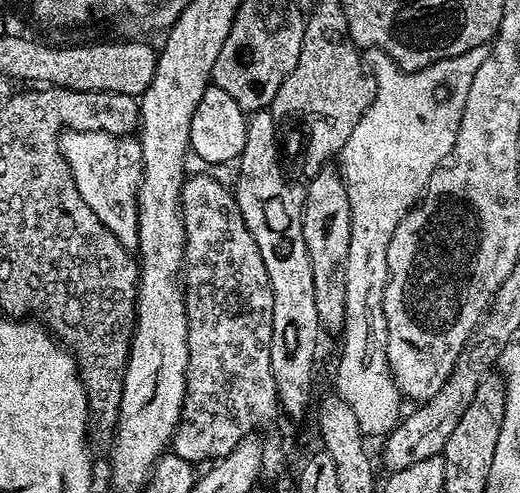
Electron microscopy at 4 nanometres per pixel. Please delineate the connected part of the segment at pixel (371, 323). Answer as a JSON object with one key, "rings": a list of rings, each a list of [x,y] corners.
{"rings":[[[489,44],[475,46],[475,50],[440,60],[417,72],[401,71],[378,48],[366,48],[363,52],[377,83],[377,93],[339,153],[339,171],[350,199],[351,246],[347,254],[345,349],[337,364],[335,384],[349,384],[349,388],[361,384],[361,388],[385,396],[385,408],[403,408],[401,391],[389,369],[387,318],[383,312],[391,234],[395,234],[395,226],[424,196],[435,170],[452,157],[471,78],[483,66],[489,50]]]}

